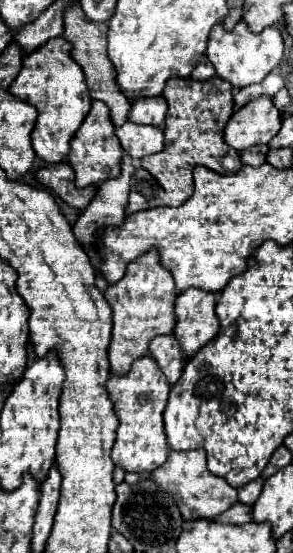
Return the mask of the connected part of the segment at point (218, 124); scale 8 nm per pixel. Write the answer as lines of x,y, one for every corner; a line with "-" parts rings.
186,77
170,79
170,83
166,83
166,91
162,93
168,103
164,125
164,151
140,159
140,165
164,187
166,193
180,193
186,187
186,191
190,191
192,195
192,169
198,165
204,165
220,175
236,173
242,167
242,161
234,149
230,157
230,171
224,167
224,159
228,157
228,145
224,143
222,133
234,113
232,89
230,83
222,81
220,77
212,77
208,81
194,81

